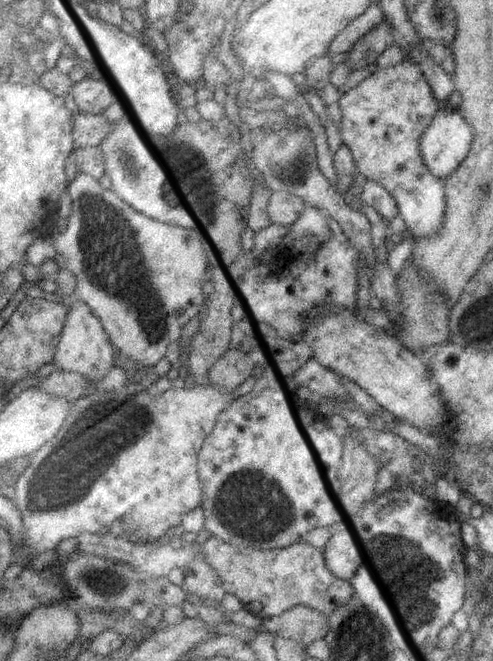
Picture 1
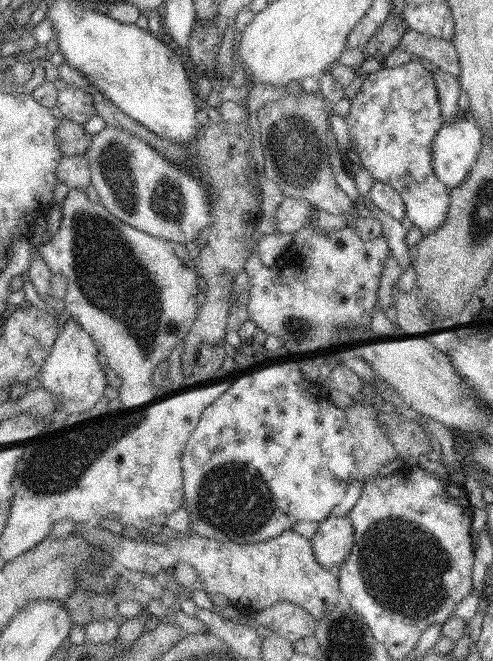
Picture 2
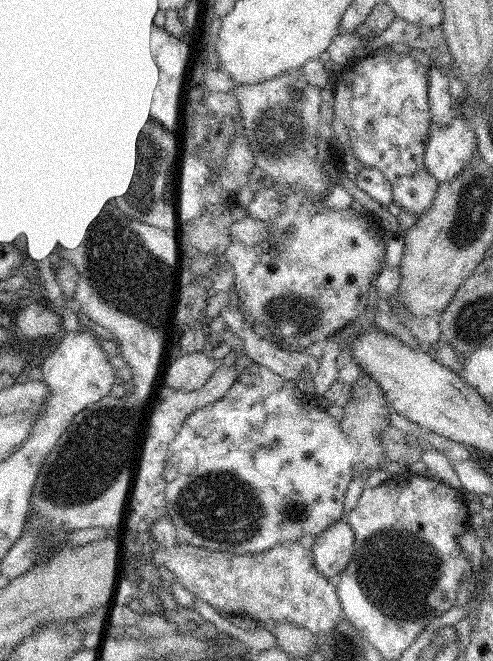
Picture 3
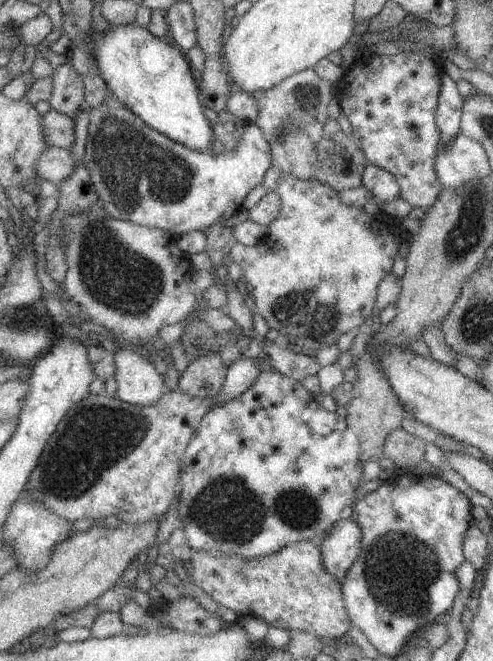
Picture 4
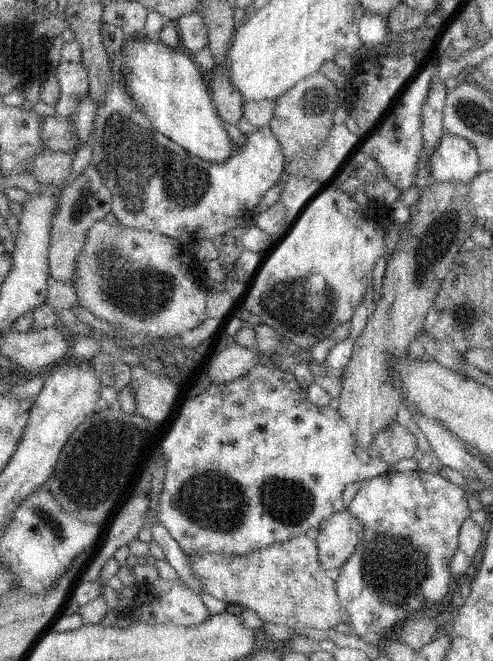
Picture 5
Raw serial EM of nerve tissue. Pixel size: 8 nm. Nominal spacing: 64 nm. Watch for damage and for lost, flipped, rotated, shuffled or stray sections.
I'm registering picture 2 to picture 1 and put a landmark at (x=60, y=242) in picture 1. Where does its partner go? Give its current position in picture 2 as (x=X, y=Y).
(x=53, y=251)

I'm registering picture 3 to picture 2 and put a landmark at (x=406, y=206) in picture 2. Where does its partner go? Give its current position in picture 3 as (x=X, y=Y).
(x=397, y=196)

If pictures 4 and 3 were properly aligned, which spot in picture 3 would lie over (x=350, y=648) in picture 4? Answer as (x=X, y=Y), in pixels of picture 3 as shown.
(x=345, y=647)

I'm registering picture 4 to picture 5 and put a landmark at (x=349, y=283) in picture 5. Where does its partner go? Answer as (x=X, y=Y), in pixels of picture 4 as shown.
(x=360, y=290)

